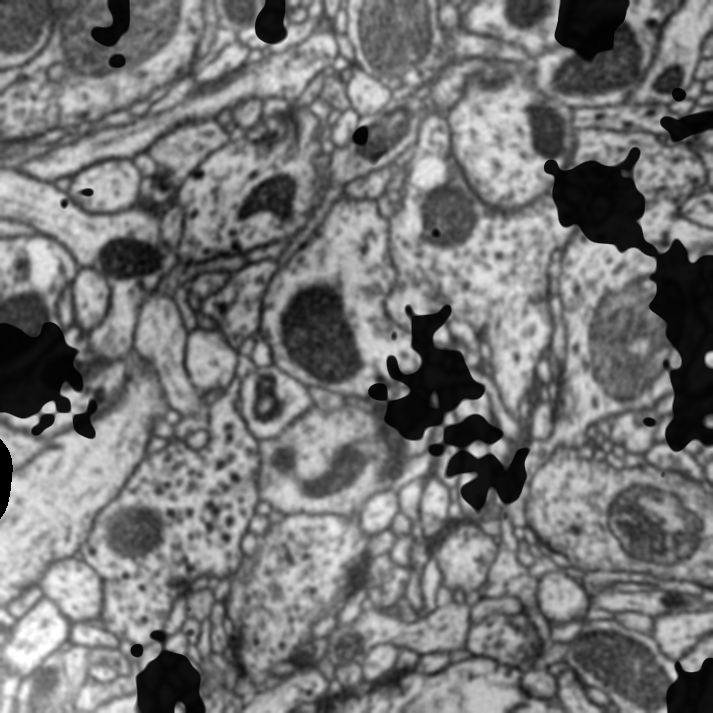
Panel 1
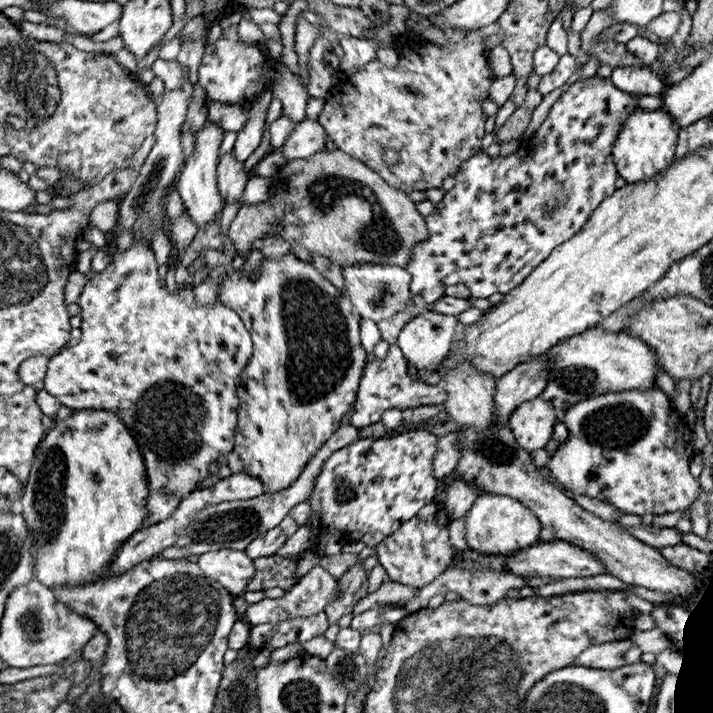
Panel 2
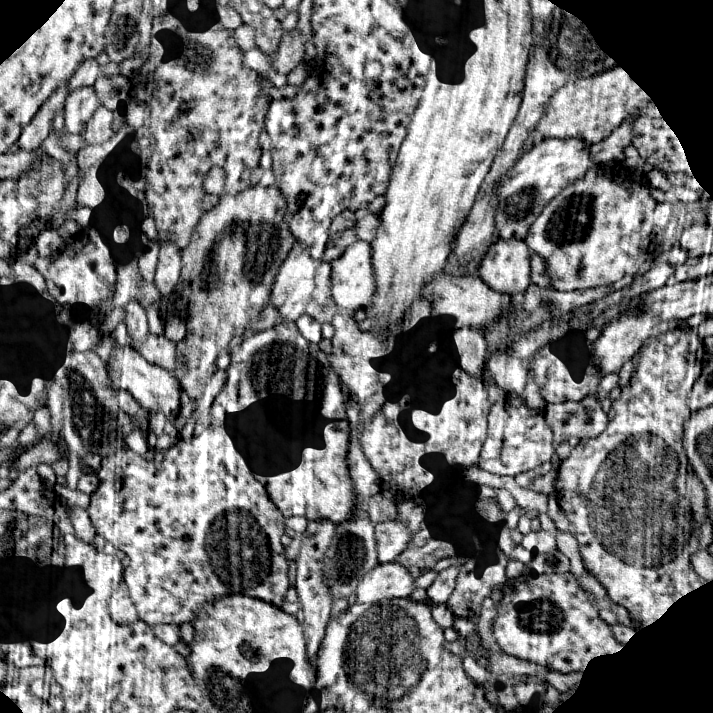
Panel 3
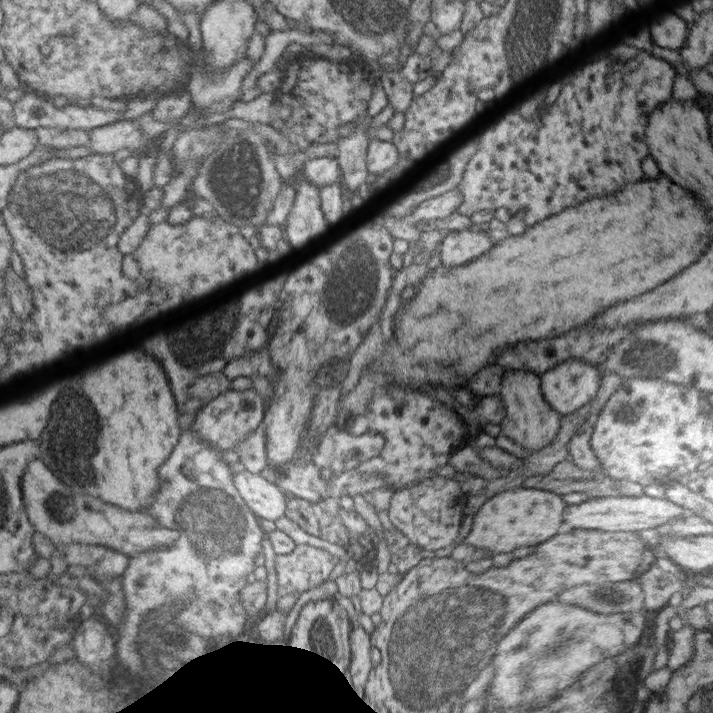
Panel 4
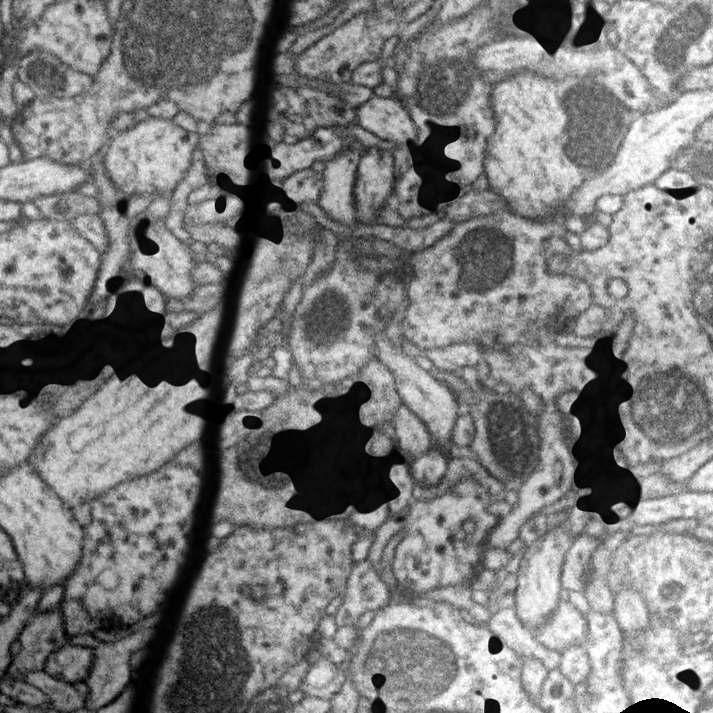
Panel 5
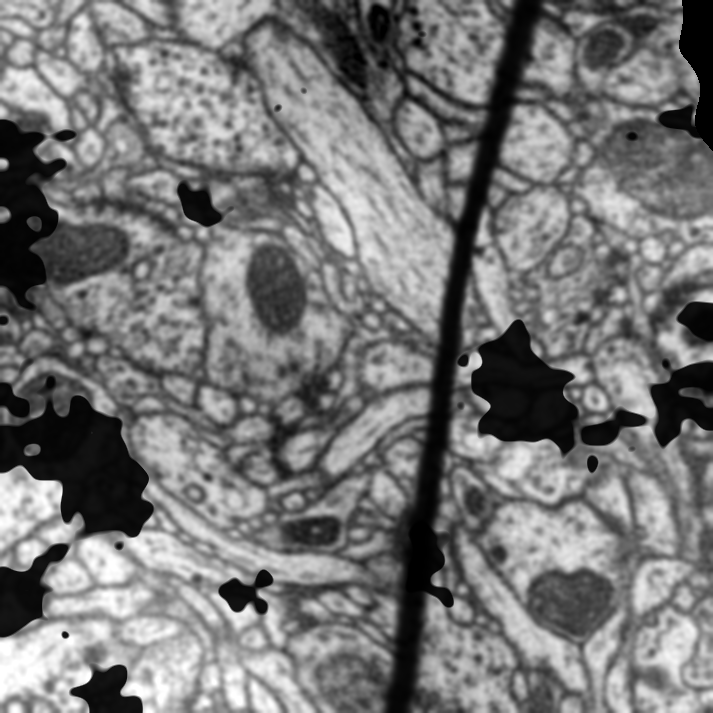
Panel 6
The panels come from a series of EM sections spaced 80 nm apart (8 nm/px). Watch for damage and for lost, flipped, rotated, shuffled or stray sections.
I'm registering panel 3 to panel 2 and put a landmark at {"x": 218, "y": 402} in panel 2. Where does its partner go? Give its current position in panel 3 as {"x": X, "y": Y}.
{"x": 250, "y": 497}

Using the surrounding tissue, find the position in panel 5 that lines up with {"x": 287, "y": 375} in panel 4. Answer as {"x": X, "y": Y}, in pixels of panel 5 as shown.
{"x": 373, "y": 237}

